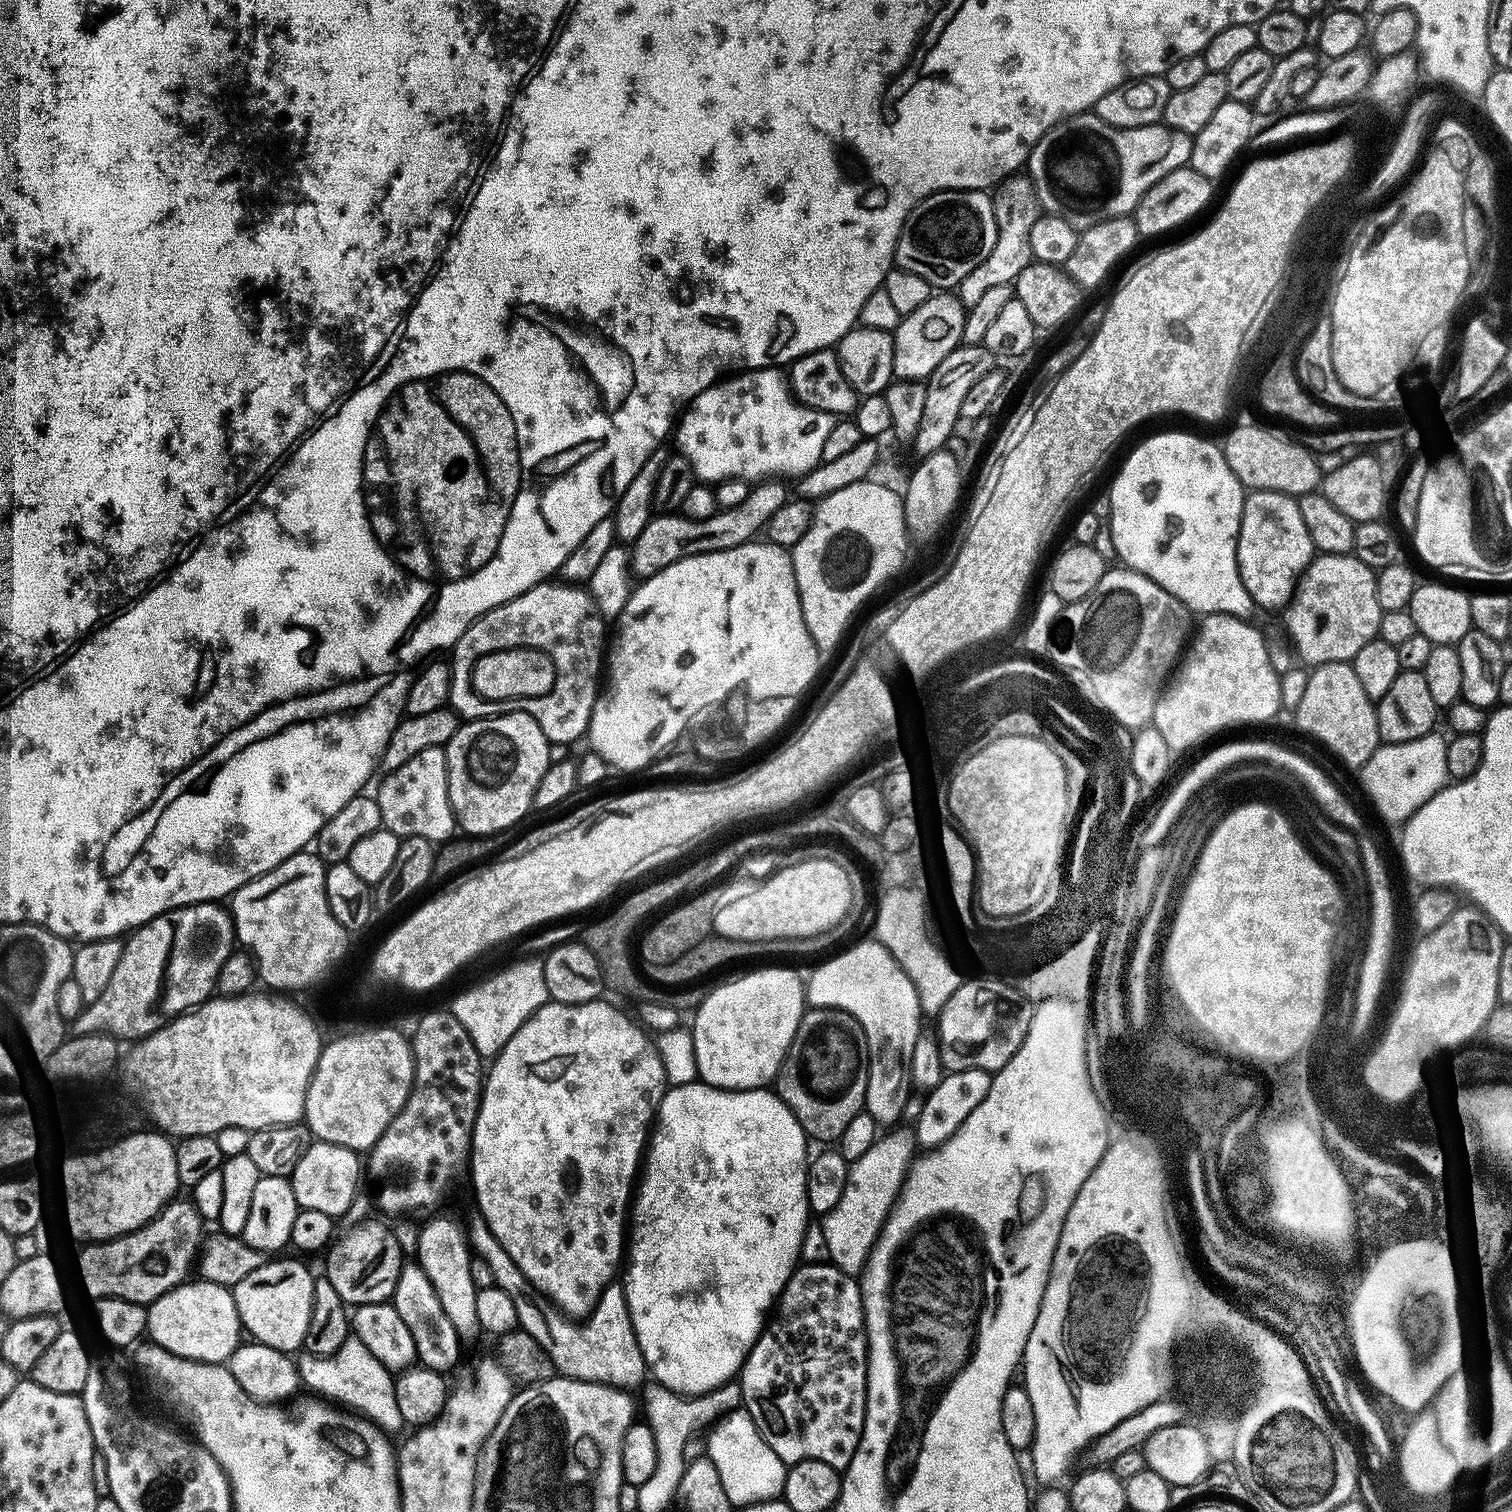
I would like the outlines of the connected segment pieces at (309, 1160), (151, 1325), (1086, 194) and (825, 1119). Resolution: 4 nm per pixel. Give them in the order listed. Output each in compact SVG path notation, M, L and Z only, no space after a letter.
M313 1142L290 1177L297 1205L306 1210L322 1210L322 1214L333 1218L343 1217L358 1196L356 1183L360 1180L360 1172L362 1176L362 1160L356 1156L359 1155L350 1148Z
M199 1278L179 1284L166 1294L162 1294L162 1298L158 1298L153 1304L147 1305L146 1311L148 1313L147 1339L167 1352L174 1353L175 1356L182 1356L187 1360L200 1360L203 1364L224 1364L242 1343L242 1325L236 1303L231 1291L221 1284Z
M1095 114L1070 116L1055 124L1036 144L1031 145L1027 175L1032 177L1041 209L1049 216L1066 218L1070 226L1083 230L1103 220L1135 213L1136 208L1160 179L1174 170L1185 167L1192 159L1193 137L1167 124L1147 124L1137 128L1115 128Z
M809 1007L800 1019L792 1044L784 1056L780 1072L774 1081L774 1091L780 1101L798 1118L804 1135L816 1140L839 1141L854 1114L865 1111L864 1099L868 1085L870 1045L864 1036L864 1028L843 1008Z

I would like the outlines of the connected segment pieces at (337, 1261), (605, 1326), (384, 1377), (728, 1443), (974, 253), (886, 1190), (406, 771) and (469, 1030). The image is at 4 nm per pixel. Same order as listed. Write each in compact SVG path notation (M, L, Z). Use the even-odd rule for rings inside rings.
M372 1218L349 1227L344 1237L327 1249L326 1275L330 1286L338 1290L345 1305L382 1304L391 1301L402 1267L402 1253L391 1227ZM340 1240L340 1241L339 1241Z
M613 1282L600 1294L600 1300L592 1309L587 1319L588 1325L580 1328L573 1334L572 1340L568 1337L568 1328L560 1324L556 1332L539 1333L538 1339L544 1345L548 1356L552 1359L552 1367L559 1375L569 1376L571 1380L581 1380L591 1384L609 1384L611 1388L619 1390L639 1389L646 1380L646 1365L644 1355L638 1346L638 1338L634 1334L634 1326L630 1322L630 1310L624 1297L623 1283Z
M357 1335L349 1338L333 1356L321 1357L301 1353L297 1357L297 1372L301 1383L322 1392L327 1399L361 1412L378 1423L387 1432L403 1429L401 1411L396 1402L396 1387L393 1373L380 1363Z
M730 1412L712 1430L706 1436L706 1456L714 1462L718 1478L722 1478L722 1490L726 1490L726 1498L730 1498L732 1505L757 1504L763 1500L777 1499L783 1493L786 1466L778 1454L766 1446L748 1412Z
M984 190L932 192L910 210L896 243L895 267L926 278L936 290L952 290L994 250L996 223L992 197Z
M911 1127L899 1128L889 1131L889 1136L881 1135L862 1158L851 1161L846 1188L842 1190L838 1204L823 1213L822 1227L829 1247L829 1261L848 1276L859 1277L863 1272L880 1227L900 1189L910 1160L908 1154L918 1146L916 1133Z
M444 748L422 750L422 754L414 754L406 766L398 766L398 770L387 773L383 777L380 789L374 792L374 799L380 807L380 823L396 836L407 838L417 836L433 842L447 842L453 839L458 825L456 815L452 812L452 803L448 797L448 757Z
M543 959L516 960L458 993L450 1010L466 1026L466 1034L470 1034L470 1042L474 1042L481 1058L495 1058L516 1031L549 1000Z

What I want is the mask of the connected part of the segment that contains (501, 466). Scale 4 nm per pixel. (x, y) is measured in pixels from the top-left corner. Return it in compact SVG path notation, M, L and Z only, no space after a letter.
M453 368L444 374L443 378L435 381L434 398L438 398L440 407L462 426L464 433L472 439L477 454L480 455L480 463L484 465L484 476L488 480L491 495L501 502L510 502L518 498L520 491L524 489L524 453L520 444L520 428L516 428L516 416L512 416L512 408L508 408L508 400L500 396L496 384L484 380L480 371L472 368Z

